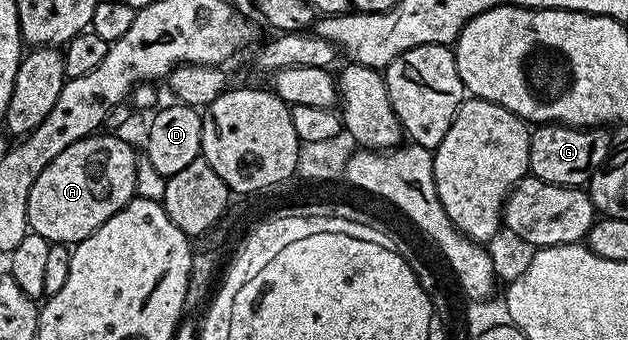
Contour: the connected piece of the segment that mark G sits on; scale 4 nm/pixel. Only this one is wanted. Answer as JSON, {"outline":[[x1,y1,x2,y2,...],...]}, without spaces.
{"outline":[[563,123,534,126,529,137,529,175,551,185,584,188,611,154,607,132,600,127,566,127]]}

